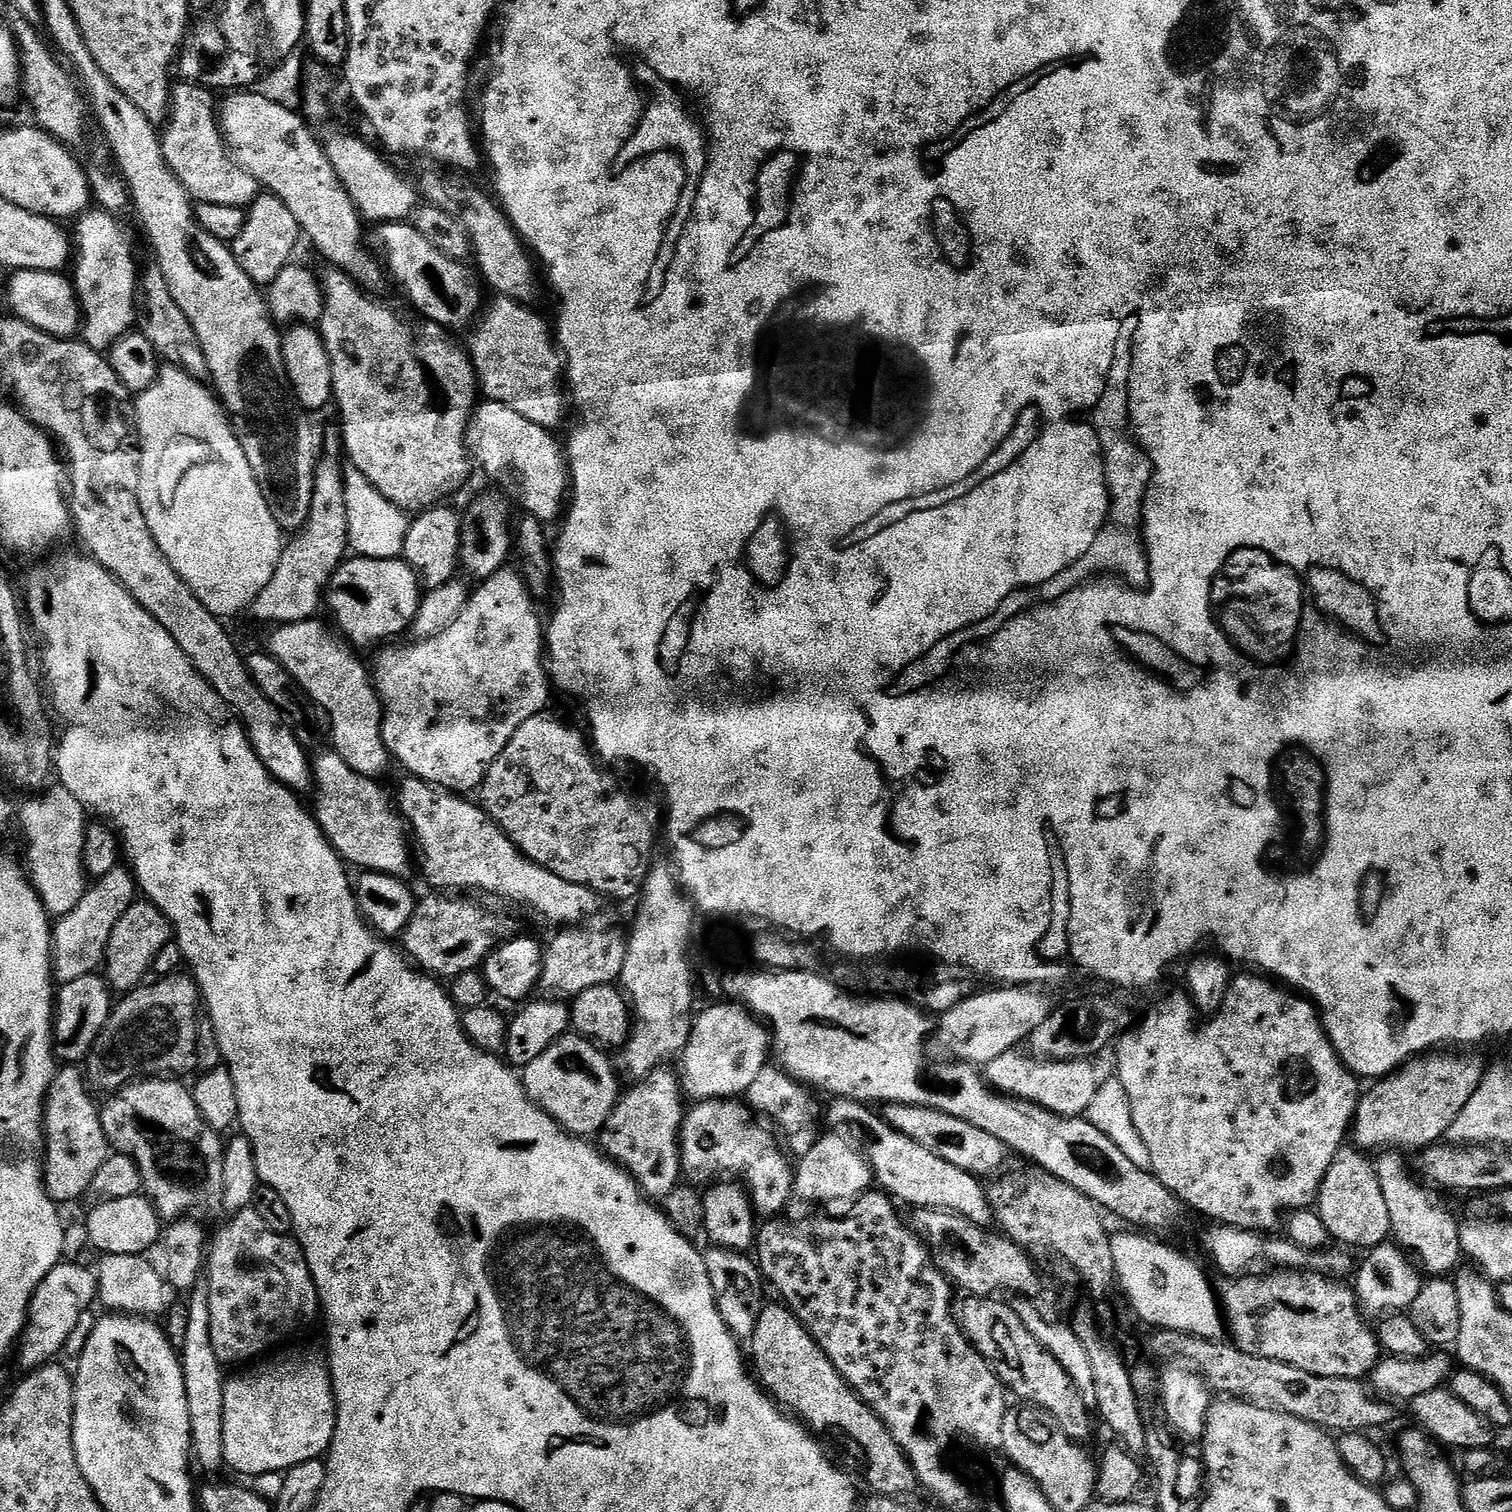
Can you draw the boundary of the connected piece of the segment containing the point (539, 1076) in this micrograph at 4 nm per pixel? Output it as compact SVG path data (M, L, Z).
M565 1034L523 1069L524 1088L536 1104L551 1114L565 1131L581 1138L599 1133L608 1123L622 1087L612 1077L612 1064L597 1041L579 1034Z

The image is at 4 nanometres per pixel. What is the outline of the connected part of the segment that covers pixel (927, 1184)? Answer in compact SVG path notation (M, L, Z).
M843 1098L831 1102L833 1104L826 1108L826 1120L832 1124L856 1123L862 1131L868 1132L866 1156L872 1165L875 1183L897 1201L905 1200L908 1204L916 1204L919 1209L943 1208L949 1212L958 1212L975 1224L987 1225L993 1219L985 1189L980 1189L981 1181L973 1173L954 1166L939 1153L932 1152L926 1145L898 1131L883 1115L876 1113L875 1116L868 1109L871 1107L858 1107L857 1101Z

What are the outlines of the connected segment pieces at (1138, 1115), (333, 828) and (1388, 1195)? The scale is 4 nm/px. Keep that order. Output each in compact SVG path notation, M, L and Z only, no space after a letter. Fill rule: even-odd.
M1252 974L1256 976L1240 976L1237 975L1232 983L1228 985L1228 992L1224 995L1224 1004L1220 1007L1219 1012L1211 1017L1209 1024L1204 1024L1196 1032L1196 1016L1198 1017L1197 1009L1187 995L1184 996L1168 996L1144 1021L1137 1023L1135 1027L1124 1033L1119 1040L1115 1041L1114 1049L1116 1048L1116 1068L1118 1071L1118 1079L1122 1082L1122 1086L1128 1095L1128 1101L1132 1107L1132 1121L1137 1127L1138 1134L1141 1135L1142 1141L1145 1142L1146 1147L1150 1150L1152 1155L1151 1171L1157 1178L1165 1184L1168 1189L1176 1193L1177 1198L1180 1199L1189 1209L1197 1208L1204 1216L1209 1216L1212 1222L1219 1222L1221 1224L1231 1224L1233 1228L1246 1228L1253 1232L1261 1234L1271 1233L1271 1228L1281 1227L1282 1218L1280 1222L1280 1215L1291 1213L1293 1210L1304 1210L1309 1206L1315 1205L1318 1199L1320 1187L1323 1185L1323 1180L1326 1178L1327 1171L1330 1170L1331 1164L1334 1162L1336 1156L1339 1154L1341 1148L1345 1147L1346 1140L1344 1135L1349 1135L1350 1129L1353 1127L1356 1119L1356 1108L1360 1105L1360 1098L1362 1095L1362 1088L1359 1088L1357 1077L1349 1072L1348 1065L1340 1057L1337 1051L1333 1037L1324 1033L1325 1021L1322 1019L1321 1013L1318 1011L1315 1003L1311 999L1305 998L1303 995L1297 994L1295 991L1289 990L1287 987L1281 986L1275 979L1269 978L1264 974Z
M329 750L314 760L314 784L320 787L320 827L328 839L336 845L349 865L361 864L370 872L403 873L408 860L408 848L404 845L406 820L395 807L388 808L388 792L376 785L377 781L352 768L339 752Z
M1388 1150L1381 1156L1383 1156L1381 1159L1377 1159L1376 1168L1382 1193L1384 1193L1388 1211L1390 1211L1392 1236L1395 1241L1402 1248L1403 1246L1409 1248L1417 1256L1415 1259L1425 1269L1428 1267L1432 1271L1430 1273L1433 1277L1443 1277L1445 1274L1455 1273L1462 1264L1461 1221L1456 1220L1455 1214L1442 1203L1441 1196L1443 1195L1437 1189L1427 1186L1421 1181L1418 1183L1410 1176L1403 1153Z

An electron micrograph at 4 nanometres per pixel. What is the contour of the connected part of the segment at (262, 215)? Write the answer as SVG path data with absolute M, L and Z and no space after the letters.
M261 194L252 201L247 222L231 241L230 247L250 278L261 286L268 286L295 257L292 255L296 252L299 240L302 240L301 226L286 202L275 194Z

